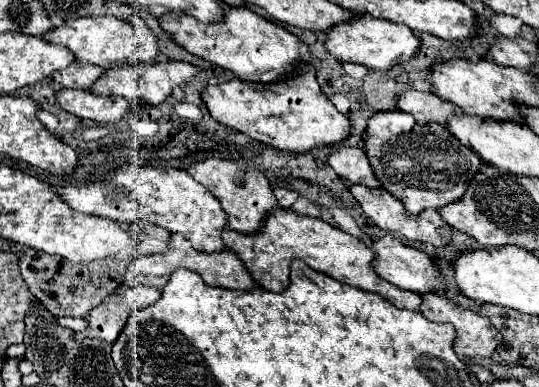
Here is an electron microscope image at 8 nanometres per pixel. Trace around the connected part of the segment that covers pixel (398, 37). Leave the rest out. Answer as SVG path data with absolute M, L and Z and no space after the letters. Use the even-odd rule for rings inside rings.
M355 16L351 24L339 24L339 28L331 28L331 32L327 32L325 46L341 62L355 62L367 66L369 70L387 72L395 64L411 60L421 48L421 40L405 24L375 20L373 16Z

